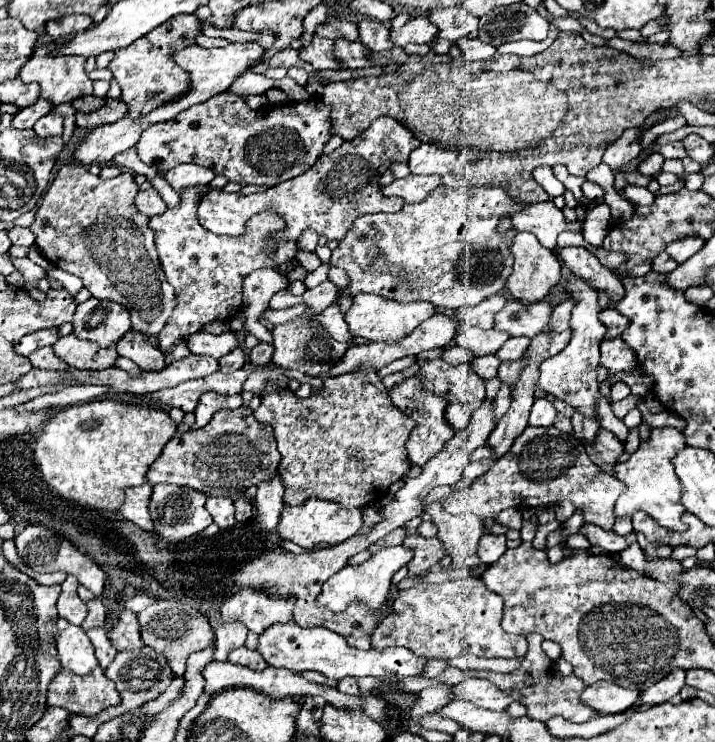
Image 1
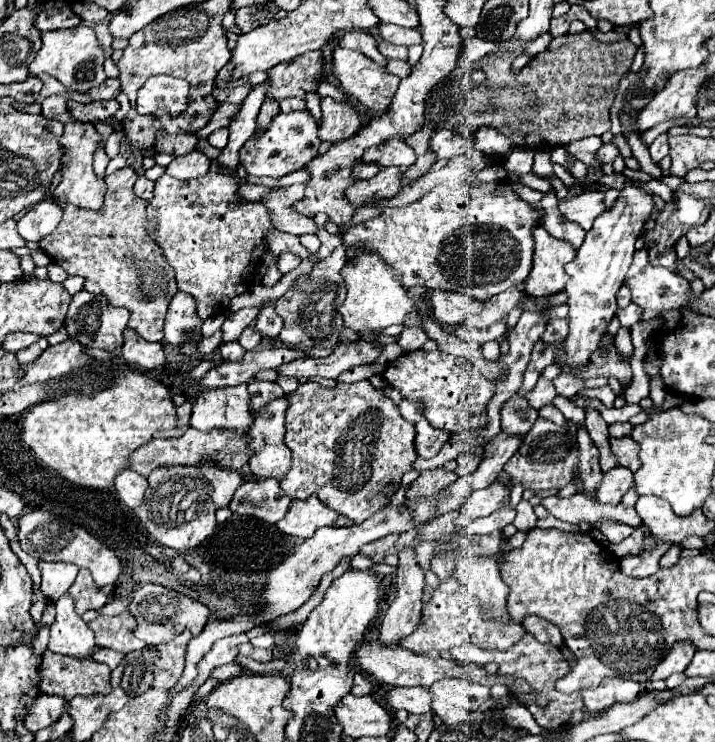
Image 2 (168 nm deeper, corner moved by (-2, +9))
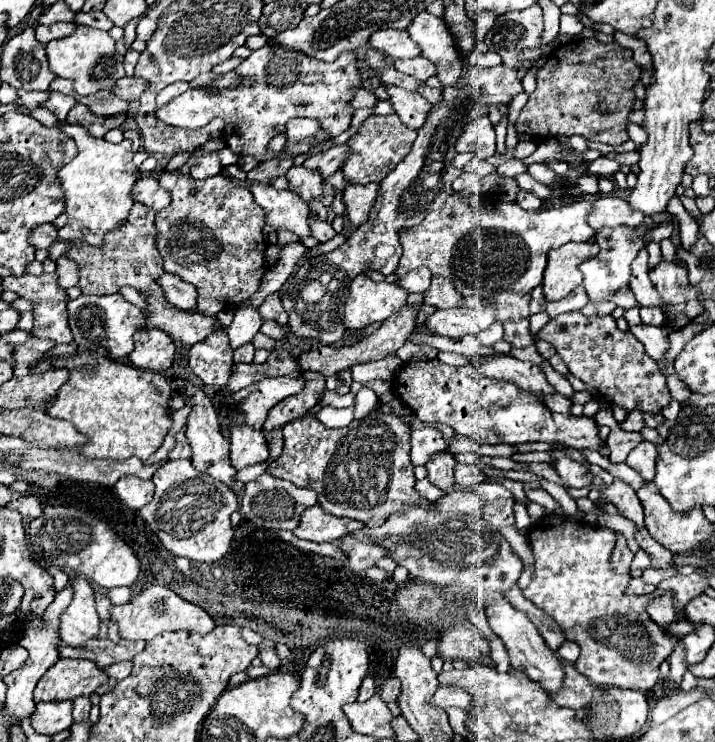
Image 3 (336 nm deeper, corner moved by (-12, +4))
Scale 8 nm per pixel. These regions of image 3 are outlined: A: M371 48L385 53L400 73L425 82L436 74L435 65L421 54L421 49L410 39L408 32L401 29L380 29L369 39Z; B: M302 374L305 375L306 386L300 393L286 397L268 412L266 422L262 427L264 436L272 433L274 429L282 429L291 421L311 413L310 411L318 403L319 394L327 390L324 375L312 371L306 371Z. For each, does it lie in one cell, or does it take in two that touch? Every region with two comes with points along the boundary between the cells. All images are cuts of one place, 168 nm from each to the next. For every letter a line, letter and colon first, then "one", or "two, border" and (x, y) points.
A: two, border (421, 54), (409, 58), (398, 58), (392, 61)
B: one

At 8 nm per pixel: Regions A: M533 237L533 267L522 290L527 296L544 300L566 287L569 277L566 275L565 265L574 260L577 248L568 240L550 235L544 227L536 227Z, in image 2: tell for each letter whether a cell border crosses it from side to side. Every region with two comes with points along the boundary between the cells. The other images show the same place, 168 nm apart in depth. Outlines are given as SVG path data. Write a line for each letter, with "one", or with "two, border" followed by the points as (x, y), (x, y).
A: one

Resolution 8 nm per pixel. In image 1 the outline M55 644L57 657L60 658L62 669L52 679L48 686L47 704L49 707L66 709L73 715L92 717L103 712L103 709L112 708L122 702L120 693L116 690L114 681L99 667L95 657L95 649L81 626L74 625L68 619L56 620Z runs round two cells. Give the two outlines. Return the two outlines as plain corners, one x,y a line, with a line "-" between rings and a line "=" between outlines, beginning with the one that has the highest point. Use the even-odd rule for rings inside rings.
68,619
56,620
55,644
57,657
63,669
69,669
76,675
88,675
99,666
95,649
81,626
74,625
=
96,667
88,675
76,675
69,669
61,669
48,686
47,704
49,707
66,709
73,715
92,717
122,702
114,681
105,674
102,667

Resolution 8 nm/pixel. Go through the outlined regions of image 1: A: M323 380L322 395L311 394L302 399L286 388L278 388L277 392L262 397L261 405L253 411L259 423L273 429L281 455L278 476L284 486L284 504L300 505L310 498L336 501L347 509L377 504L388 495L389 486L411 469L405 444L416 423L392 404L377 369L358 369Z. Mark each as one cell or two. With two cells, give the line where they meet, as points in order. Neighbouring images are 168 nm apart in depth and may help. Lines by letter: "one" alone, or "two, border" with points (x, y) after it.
A: one

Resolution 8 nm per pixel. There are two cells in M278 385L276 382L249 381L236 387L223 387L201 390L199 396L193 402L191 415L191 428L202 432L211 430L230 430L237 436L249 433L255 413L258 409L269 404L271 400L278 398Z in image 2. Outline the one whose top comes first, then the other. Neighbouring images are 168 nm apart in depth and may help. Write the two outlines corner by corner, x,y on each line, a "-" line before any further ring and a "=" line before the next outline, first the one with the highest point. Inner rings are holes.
254,380
247,383
250,399
250,409
258,413
258,409
269,404
271,400
278,398
278,385
276,382
257,382
=
247,384
201,390
193,402
191,428
202,432
230,430
244,436
255,417
250,399

